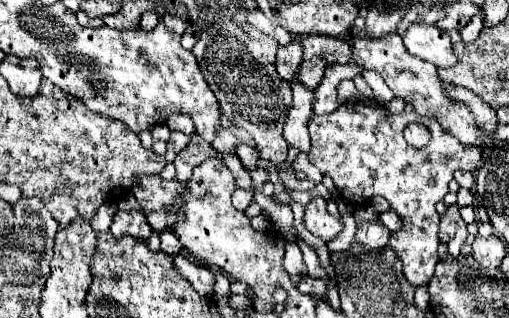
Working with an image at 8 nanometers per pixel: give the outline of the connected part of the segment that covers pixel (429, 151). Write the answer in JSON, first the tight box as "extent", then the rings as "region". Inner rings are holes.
{"extent":[309,102,483,286],"region":[[[347,102],[339,106],[331,114],[323,116],[313,116],[309,120],[309,136],[311,136],[311,152],[309,152],[309,162],[315,164],[321,174],[331,176],[335,182],[335,188],[339,190],[341,198],[345,198],[351,204],[363,204],[371,196],[379,194],[385,200],[389,200],[391,210],[401,218],[403,228],[395,234],[391,234],[389,246],[395,250],[397,258],[403,262],[403,274],[413,286],[425,286],[435,270],[435,264],[439,260],[437,256],[437,246],[439,246],[439,214],[435,210],[435,204],[443,200],[447,194],[447,184],[453,178],[455,170],[464,170],[473,172],[483,154],[483,146],[463,146],[459,138],[453,134],[447,134],[443,126],[437,124],[435,118],[431,116],[417,116],[415,108],[411,104],[405,104],[405,110],[401,114],[389,112],[381,104],[373,102]],[[409,122],[421,122],[429,128],[431,132],[431,142],[423,148],[413,148],[405,142],[403,130]]]}

